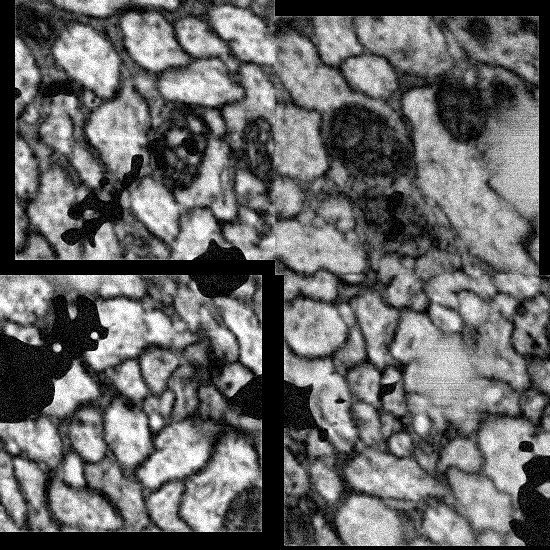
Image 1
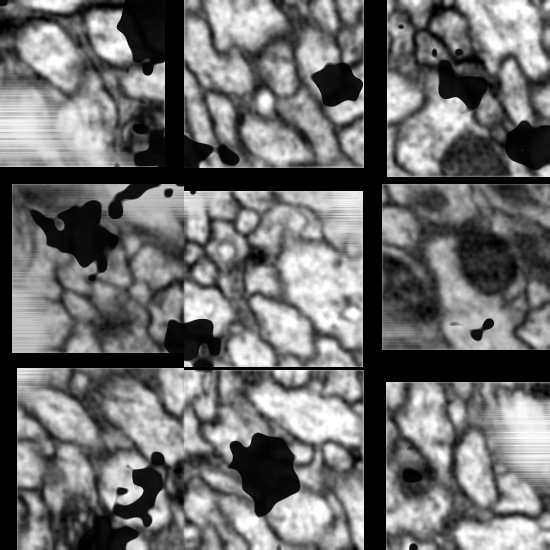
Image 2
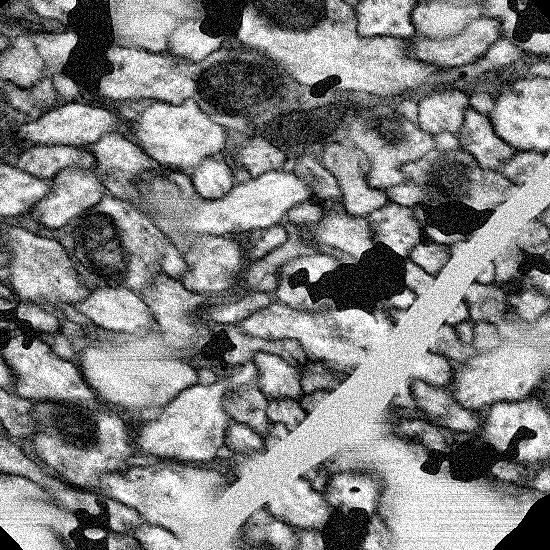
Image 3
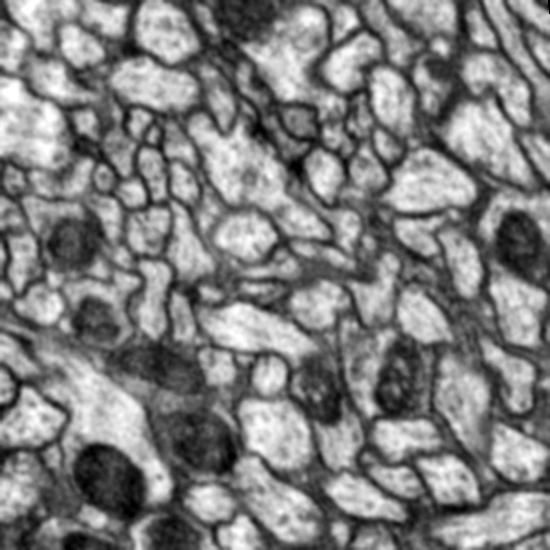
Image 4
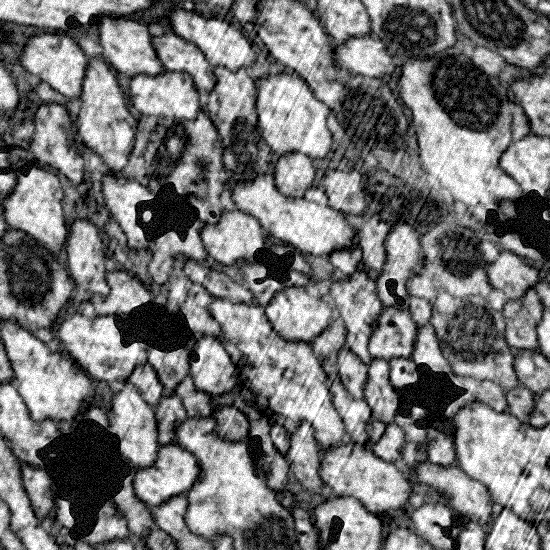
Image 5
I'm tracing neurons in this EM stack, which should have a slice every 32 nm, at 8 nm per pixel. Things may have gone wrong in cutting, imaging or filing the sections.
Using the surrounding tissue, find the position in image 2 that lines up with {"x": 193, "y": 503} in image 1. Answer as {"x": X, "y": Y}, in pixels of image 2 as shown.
{"x": 409, "y": 149}

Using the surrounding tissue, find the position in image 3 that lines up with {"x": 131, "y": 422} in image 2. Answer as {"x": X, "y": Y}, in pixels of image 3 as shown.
{"x": 134, "y": 84}

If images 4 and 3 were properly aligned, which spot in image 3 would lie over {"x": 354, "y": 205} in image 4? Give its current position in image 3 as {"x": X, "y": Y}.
{"x": 236, "y": 368}

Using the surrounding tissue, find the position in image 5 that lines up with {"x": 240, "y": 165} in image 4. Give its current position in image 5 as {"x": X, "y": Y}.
{"x": 295, "y": 389}

